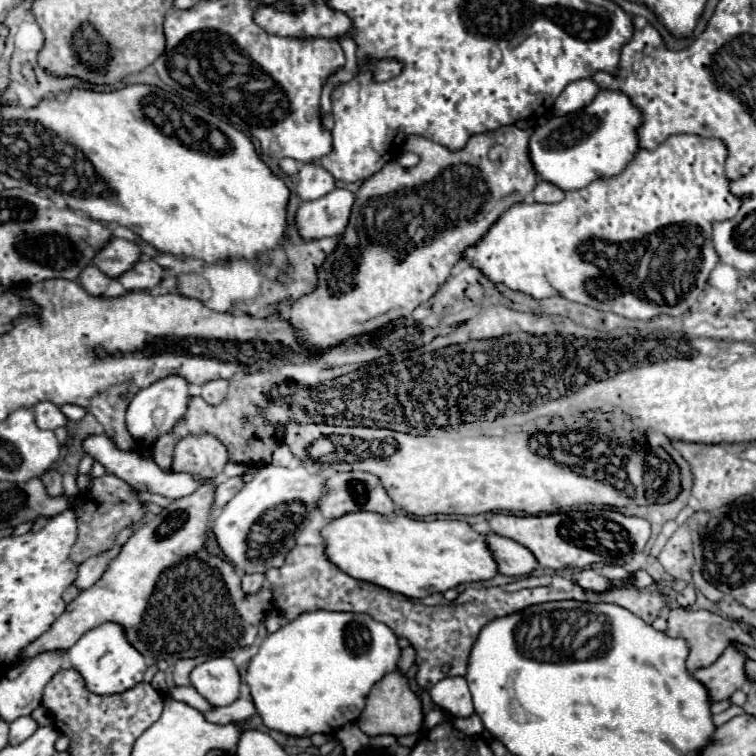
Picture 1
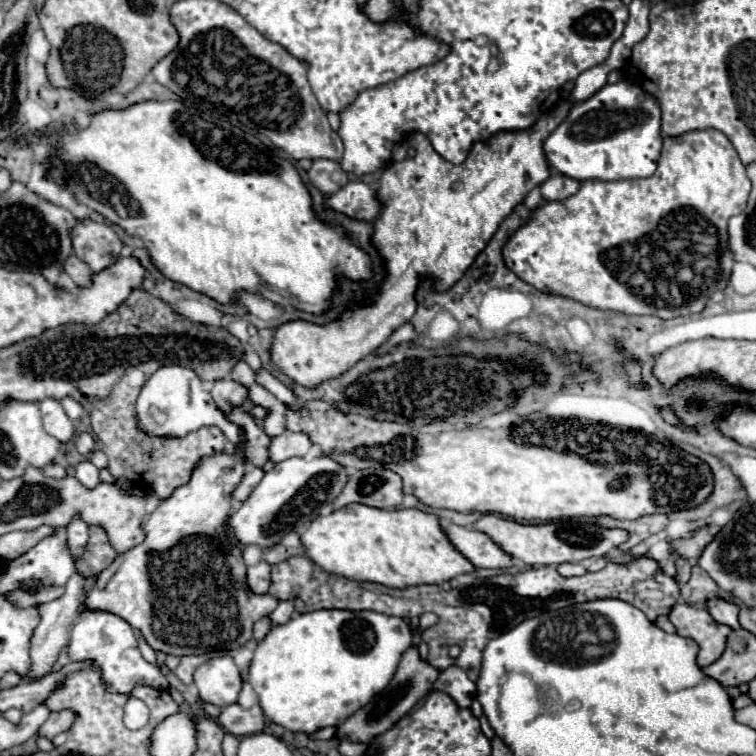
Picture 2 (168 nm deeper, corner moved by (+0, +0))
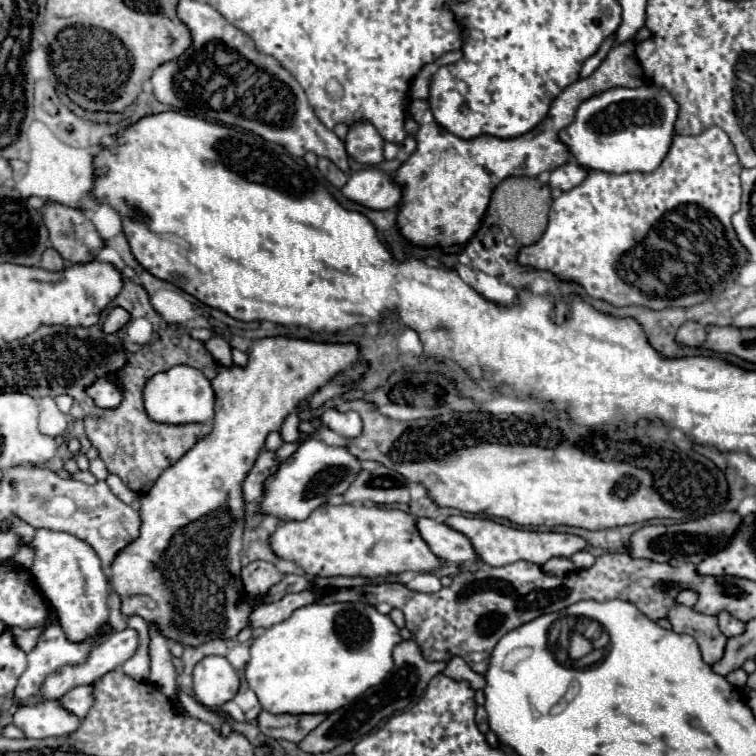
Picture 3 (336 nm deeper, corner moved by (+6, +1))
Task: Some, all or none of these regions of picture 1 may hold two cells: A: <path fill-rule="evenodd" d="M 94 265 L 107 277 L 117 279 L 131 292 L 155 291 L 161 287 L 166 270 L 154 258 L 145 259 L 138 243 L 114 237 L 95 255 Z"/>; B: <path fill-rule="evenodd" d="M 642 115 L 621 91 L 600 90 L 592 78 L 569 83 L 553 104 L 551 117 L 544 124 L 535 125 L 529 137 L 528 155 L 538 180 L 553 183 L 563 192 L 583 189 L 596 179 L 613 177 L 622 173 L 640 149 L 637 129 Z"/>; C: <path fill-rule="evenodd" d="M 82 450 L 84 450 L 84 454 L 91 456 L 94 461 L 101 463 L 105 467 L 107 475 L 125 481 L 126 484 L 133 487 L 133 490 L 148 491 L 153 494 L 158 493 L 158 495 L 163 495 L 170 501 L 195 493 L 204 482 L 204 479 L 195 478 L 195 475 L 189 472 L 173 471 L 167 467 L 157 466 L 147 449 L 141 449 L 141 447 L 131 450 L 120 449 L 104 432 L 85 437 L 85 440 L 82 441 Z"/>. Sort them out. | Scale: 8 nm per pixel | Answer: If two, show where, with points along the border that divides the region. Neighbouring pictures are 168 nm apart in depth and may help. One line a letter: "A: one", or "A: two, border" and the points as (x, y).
A: two, border (143, 258), (124, 272), (118, 279)
B: two, border (599, 89), (583, 108), (562, 116), (551, 116)
C: one

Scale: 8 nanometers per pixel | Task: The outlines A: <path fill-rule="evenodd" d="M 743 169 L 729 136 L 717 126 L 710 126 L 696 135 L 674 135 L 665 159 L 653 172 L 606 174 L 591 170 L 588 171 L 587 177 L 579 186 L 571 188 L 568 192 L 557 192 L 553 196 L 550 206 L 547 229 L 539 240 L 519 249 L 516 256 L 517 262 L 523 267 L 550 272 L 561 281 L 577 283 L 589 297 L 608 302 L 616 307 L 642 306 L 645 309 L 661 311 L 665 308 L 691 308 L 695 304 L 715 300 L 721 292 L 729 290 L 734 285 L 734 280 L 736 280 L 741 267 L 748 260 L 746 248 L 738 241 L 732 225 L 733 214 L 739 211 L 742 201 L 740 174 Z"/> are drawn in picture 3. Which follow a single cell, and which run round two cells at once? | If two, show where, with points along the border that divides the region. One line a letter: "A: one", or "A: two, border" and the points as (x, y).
A: one

